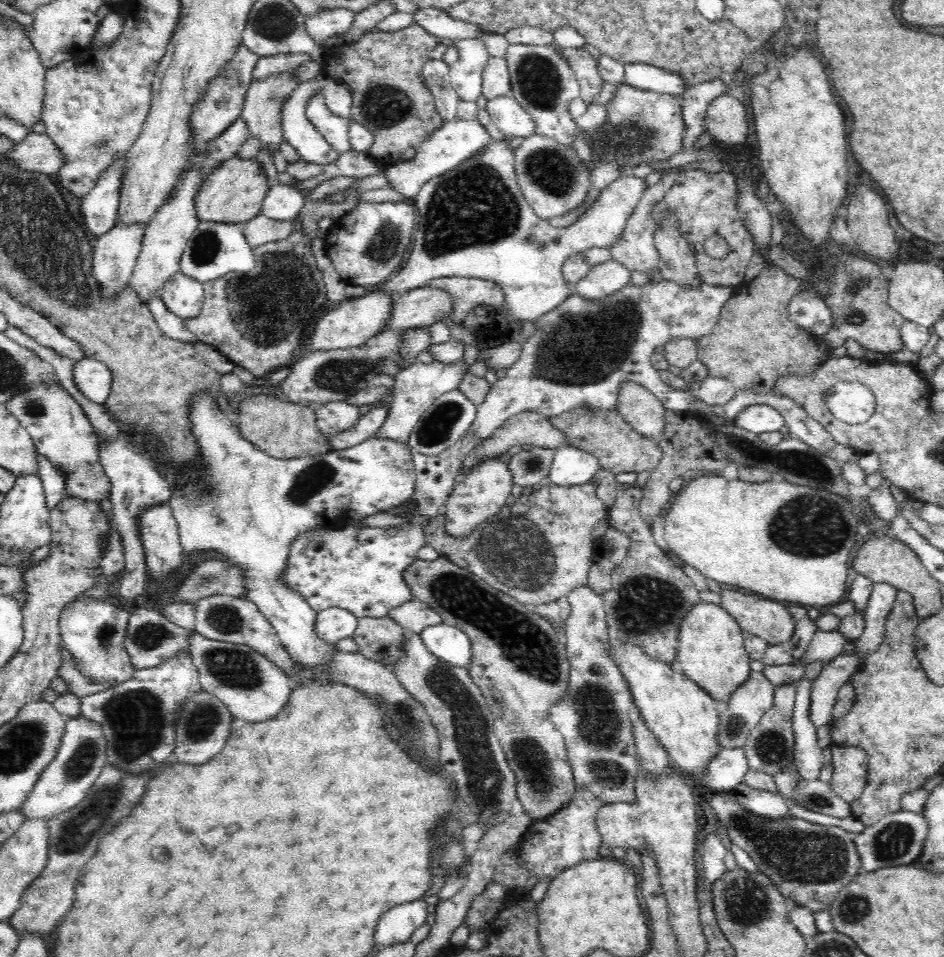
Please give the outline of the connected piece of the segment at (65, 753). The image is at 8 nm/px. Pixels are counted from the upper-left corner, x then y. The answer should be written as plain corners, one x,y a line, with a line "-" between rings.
66,718
66,734
58,757
44,770
19,812
26,821
48,822
82,802
106,765
106,741
102,731
87,718

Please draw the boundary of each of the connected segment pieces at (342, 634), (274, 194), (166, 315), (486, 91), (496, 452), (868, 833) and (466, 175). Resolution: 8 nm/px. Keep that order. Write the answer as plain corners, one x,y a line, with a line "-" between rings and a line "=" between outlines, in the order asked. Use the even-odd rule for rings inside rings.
330,607
317,612
313,633
325,645
335,646
340,640
353,637
357,622
349,610
=
279,183
266,193
261,214
274,221
292,221
300,215
305,202
305,194
298,192
295,186
=
156,298
156,301
150,302
148,306
156,319
158,328
164,336
183,342
184,344
196,344
200,339
196,334
192,333
181,318
170,314
170,311
164,306
161,298
=
493,57
484,70
482,95
487,99
496,96
513,97
510,71
505,57
=
524,411
512,416
504,423
488,440
479,444
472,452
467,454
467,457
461,464
458,478
466,477
474,468
478,468
482,462
490,460
490,458
507,457
513,451
519,449
522,444
531,444
536,447
544,447
546,449
557,449
560,446
566,445
564,434
560,433
548,421
548,417
543,414
533,411
=
899,810
881,818
872,826
865,826
860,834
851,833
852,840
862,859
859,874
914,863
923,854
924,844
928,838
928,819
924,813
911,810
=
510,138
507,140
496,140
492,146
486,148
483,152
480,152
478,156
466,160
460,166
456,166
453,170
448,170
445,174
441,176
436,176
432,178
424,187
421,188
420,194
416,196
416,199
412,202
412,206
417,210
417,226
413,232
413,242
411,249
408,251
408,256
406,262
403,263
402,268
394,274
389,280
388,283
384,283
382,286
378,286
376,290
380,291
390,291
396,293
406,293
408,290
413,288
422,287
428,285
430,282
435,279
442,278
480,278
483,280
496,282
502,290
504,291
504,304
496,311
494,320
489,324
490,330
495,330
496,332
504,331
506,332
508,326
511,323
522,323
522,322
534,322
539,316
554,310
561,302
564,302
564,299
569,295
566,287
566,281
564,281
563,276
563,265
567,262
568,258
574,256
574,254
579,254
588,250
589,248
594,247
608,247
618,238
619,234
622,232
624,225
628,218
634,213
636,206
639,204
645,189
644,179
636,178
633,175
623,174
618,179
615,179
614,182
607,184
596,198
596,202
592,204
578,218
578,220
567,227
556,228
552,226
547,220
539,218
535,211
531,208
531,205
524,199
522,191
517,182
516,170
515,170
515,161
514,154
515,150
510,146

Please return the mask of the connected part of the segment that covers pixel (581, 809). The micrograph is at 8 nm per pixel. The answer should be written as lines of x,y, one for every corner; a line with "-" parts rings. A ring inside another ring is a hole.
587,582
575,586
566,597
571,610
565,628
569,682
566,694
550,707
549,717
563,734
575,789
564,808
535,820
519,841
524,866
536,873
538,881
552,880
568,867
599,857
601,836
595,814
608,803
636,802
636,782
641,768
632,722
635,702
628,684
608,655
604,597

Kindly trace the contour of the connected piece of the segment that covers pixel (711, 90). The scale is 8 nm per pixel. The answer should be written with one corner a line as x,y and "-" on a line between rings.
719,77
688,88
680,101
684,123
686,123
685,151
692,148
692,140
704,133
704,117
708,103
726,92
727,78

